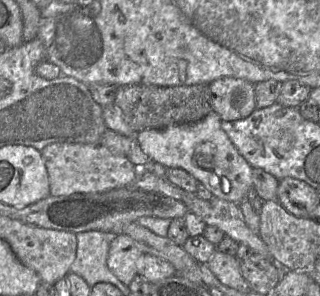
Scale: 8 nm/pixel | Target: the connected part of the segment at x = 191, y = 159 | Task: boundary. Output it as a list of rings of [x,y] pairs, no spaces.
[[[213,110],[201,121],[171,126],[163,130],[147,129],[136,133],[142,151],[164,168],[181,168],[203,184],[213,196],[239,204],[254,189],[252,168],[221,128],[222,119]]]

